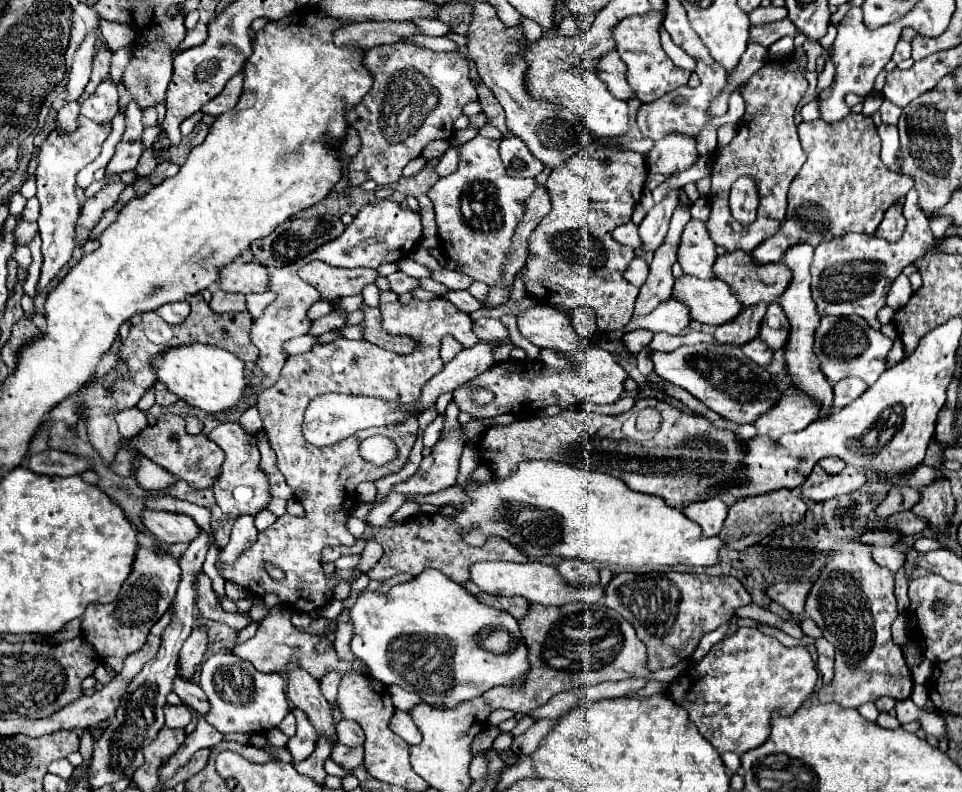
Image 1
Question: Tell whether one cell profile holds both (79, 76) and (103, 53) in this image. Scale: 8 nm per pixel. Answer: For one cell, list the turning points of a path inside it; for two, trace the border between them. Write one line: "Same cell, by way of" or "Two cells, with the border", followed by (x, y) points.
Two cells, with the border (81, 99), (84, 90), (86, 89), (88, 82), (90, 81), (93, 59), (94, 56), (97, 54), (98, 47)

